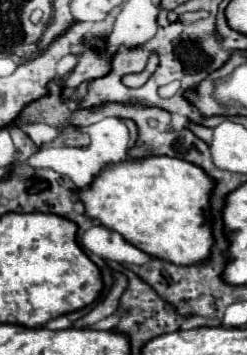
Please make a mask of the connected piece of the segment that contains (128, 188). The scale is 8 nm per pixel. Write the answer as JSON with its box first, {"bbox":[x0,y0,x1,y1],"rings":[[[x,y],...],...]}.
{"bbox":[75,157,213,265],"rings":[[[143,157],[111,163],[87,189],[77,189],[75,197],[83,203],[87,217],[97,219],[103,227],[119,233],[127,243],[151,257],[161,257],[163,261],[173,261],[175,265],[195,265],[197,261],[209,259],[213,235],[209,225],[203,223],[203,207],[209,203],[209,177],[205,177],[197,165],[189,165],[189,161],[175,157]]]}

